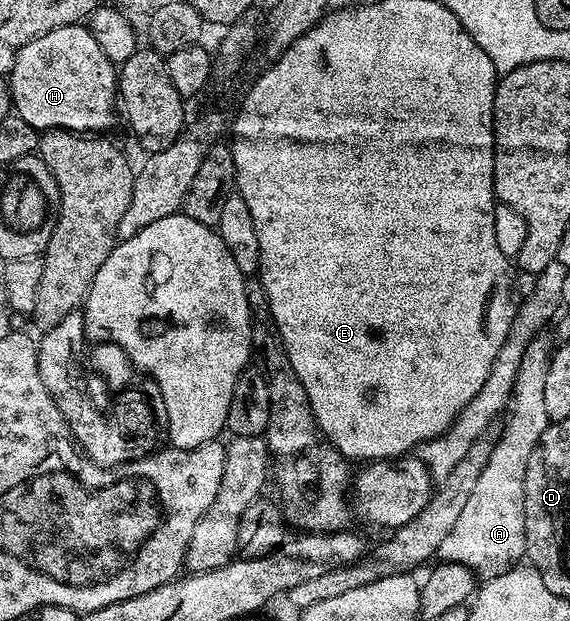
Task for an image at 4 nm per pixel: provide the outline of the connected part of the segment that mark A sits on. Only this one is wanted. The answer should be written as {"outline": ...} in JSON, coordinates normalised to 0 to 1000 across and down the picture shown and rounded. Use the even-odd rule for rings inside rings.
{"outline":[[[939,543],[925,556],[896,644],[886,659],[889,675],[882,680],[882,700],[867,707],[858,747],[844,754],[844,767],[809,823],[802,844],[795,844],[788,863],[781,863],[781,870],[774,870],[770,878],[768,897],[775,903],[816,908],[816,915],[823,915],[847,934],[879,928],[925,890],[921,757],[928,734],[935,734],[935,721],[963,683],[956,663],[956,599],[963,581],[963,557],[960,564],[960,551],[953,544]]]}

